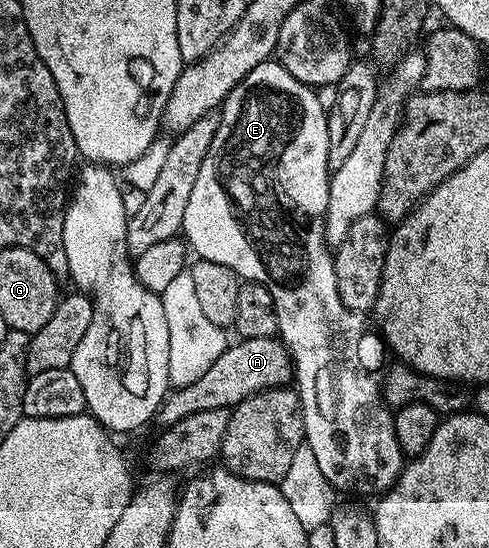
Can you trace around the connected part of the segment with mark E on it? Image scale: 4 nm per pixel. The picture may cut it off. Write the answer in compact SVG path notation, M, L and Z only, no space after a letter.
M276 60L261 62L232 88L232 92L226 97L220 107L222 119L216 128L216 136L212 136L212 148L208 148L208 156L204 156L204 164L200 164L200 176L196 176L196 185L192 188L192 196L188 200L188 209L184 211L181 233L188 243L191 251L204 260L212 260L212 264L224 264L224 268L232 268L239 279L255 282L268 292L272 292L272 300L278 317L277 337L281 339L290 354L293 363L293 385L302 405L302 414L305 424L305 441L315 453L316 464L324 478L334 486L335 491L352 492L354 494L381 495L389 490L397 482L404 465L404 455L396 440L394 415L391 407L387 406L382 398L382 384L384 381L383 370L387 365L388 347L381 333L374 332L369 338L366 335L366 314L357 314L349 310L340 300L340 294L336 288L336 268L331 247L326 245L326 213L328 212L328 188L330 187L331 171L328 168L328 111L322 106L317 93L311 87L300 84L288 68L284 68Z

